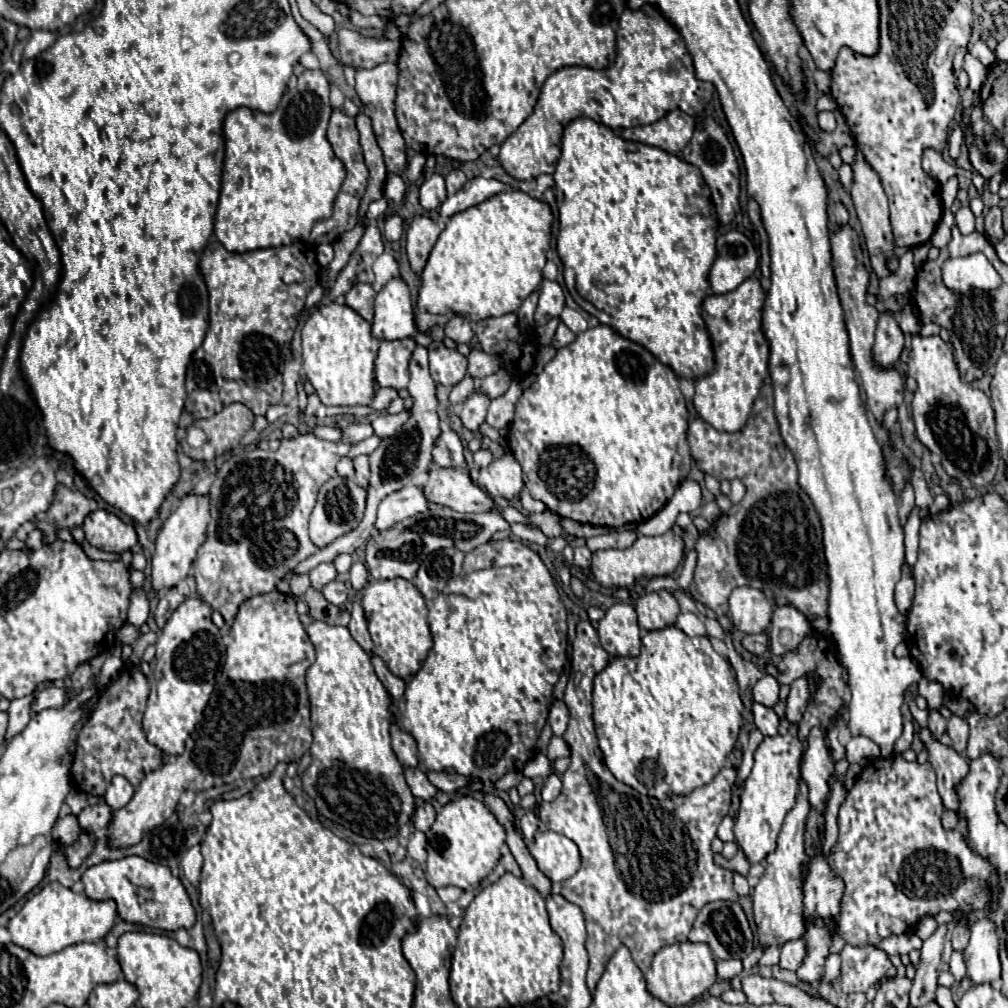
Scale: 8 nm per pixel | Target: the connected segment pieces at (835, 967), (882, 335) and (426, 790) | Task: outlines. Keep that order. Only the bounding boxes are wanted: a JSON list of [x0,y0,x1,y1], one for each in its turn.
[[824,954,841,983],[872,314,904,370],[404,768,438,800]]

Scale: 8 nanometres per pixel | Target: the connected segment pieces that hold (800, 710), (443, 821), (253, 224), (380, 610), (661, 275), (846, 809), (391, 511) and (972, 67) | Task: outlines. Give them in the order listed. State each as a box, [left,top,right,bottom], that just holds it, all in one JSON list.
[[734,678,808,864],[426,796,506,890],[214,70,344,252],[362,578,432,680],[554,118,718,378],[830,756,996,946],[374,486,428,530],[964,54,988,92]]

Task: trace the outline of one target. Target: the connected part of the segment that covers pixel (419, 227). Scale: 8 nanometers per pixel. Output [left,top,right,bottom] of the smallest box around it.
[406,216,440,276]

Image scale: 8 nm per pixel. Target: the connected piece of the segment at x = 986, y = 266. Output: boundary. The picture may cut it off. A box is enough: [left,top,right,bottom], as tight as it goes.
[942,254,1002,294]

